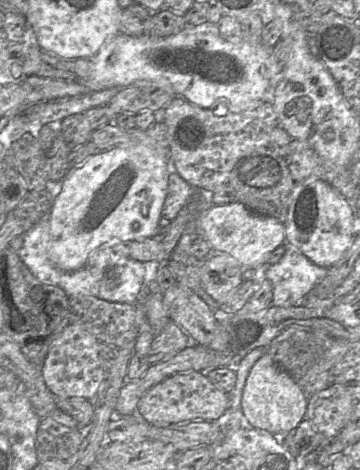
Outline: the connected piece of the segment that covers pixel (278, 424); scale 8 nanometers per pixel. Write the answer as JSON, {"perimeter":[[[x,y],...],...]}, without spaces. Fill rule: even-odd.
{"perimeter":[[[266,352],[252,366],[243,389],[241,410],[245,421],[256,429],[274,433],[294,432],[305,419],[308,397],[290,374]]]}

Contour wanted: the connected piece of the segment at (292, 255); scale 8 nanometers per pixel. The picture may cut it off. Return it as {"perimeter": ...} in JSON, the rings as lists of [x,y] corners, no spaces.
{"perimeter":[[[287,241],[285,253],[279,262],[264,268],[265,278],[273,286],[273,305],[293,307],[316,287],[328,274],[329,268],[311,262],[299,249]]]}

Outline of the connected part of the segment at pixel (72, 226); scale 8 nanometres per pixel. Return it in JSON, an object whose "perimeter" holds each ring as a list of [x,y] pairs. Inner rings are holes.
{"perimeter":[[[135,144],[100,151],[82,164],[69,169],[57,187],[57,196],[49,211],[51,255],[55,263],[66,271],[78,270],[87,265],[94,251],[106,244],[152,238],[162,216],[171,168],[172,163],[166,156],[160,155],[149,146]]]}

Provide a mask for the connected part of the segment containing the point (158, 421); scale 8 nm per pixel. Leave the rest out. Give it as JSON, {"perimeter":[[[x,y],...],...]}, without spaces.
{"perimeter":[[[189,371],[169,376],[155,384],[141,398],[137,412],[154,426],[169,426],[194,420],[216,421],[229,406],[229,393],[218,389],[204,372]]]}

